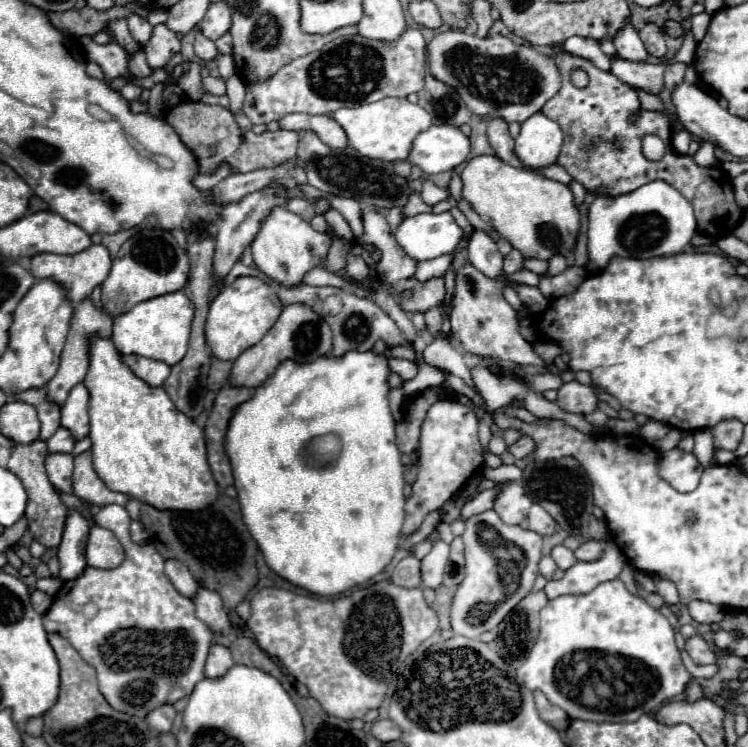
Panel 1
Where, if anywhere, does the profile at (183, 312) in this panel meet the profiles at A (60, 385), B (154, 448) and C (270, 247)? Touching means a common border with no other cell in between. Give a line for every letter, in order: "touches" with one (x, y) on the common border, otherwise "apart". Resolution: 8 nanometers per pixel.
A: touches (111, 327)
B: touches (114, 346)
C: apart

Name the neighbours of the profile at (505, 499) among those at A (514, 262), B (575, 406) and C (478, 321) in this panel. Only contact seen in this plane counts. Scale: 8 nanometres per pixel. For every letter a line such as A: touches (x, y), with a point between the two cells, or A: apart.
A: apart
B: apart
C: apart

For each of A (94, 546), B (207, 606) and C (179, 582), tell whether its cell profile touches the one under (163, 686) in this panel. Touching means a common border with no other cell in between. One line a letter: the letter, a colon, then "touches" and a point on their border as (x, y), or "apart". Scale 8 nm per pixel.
A: touches (118, 541)
B: touches (202, 621)
C: touches (174, 585)

